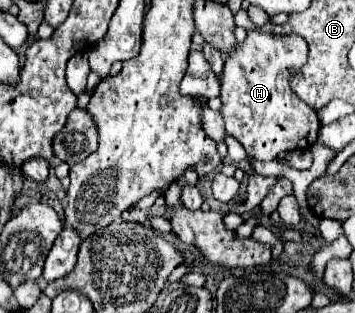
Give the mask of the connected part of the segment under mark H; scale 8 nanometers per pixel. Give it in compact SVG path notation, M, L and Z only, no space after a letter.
M247 31L247 39L225 59L221 79L221 113L225 129L227 135L235 137L257 161L273 161L281 151L309 149L317 141L321 129L317 111L307 103L301 103L289 87L289 69L301 69L305 59L307 41L303 37L269 35L263 31Z

